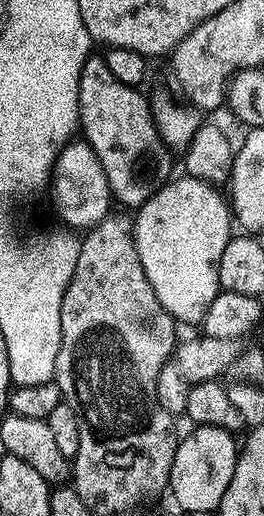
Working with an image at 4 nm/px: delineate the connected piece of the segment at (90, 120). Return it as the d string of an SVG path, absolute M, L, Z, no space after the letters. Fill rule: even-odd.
M89 55L82 63L78 79L79 132L99 159L111 196L131 207L145 205L154 192L152 168L156 165L156 145L158 149L150 105L140 92L139 88L118 80L103 56Z

